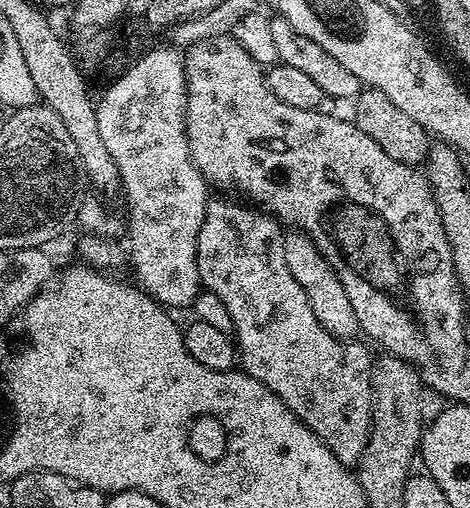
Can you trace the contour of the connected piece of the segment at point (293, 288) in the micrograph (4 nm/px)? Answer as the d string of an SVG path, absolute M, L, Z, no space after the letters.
M229 196L207 200L204 223L196 243L198 280L205 292L216 295L228 307L232 336L236 342L236 357L241 372L264 383L296 416L326 444L328 451L347 467L357 466L368 443L372 419L370 366L372 356L358 339L334 337L312 315L304 287L292 279L284 260L284 229L275 217L250 203L229 201Z

